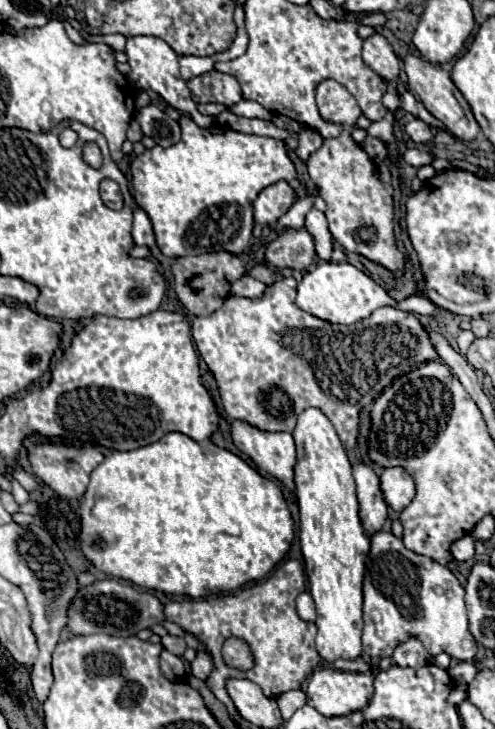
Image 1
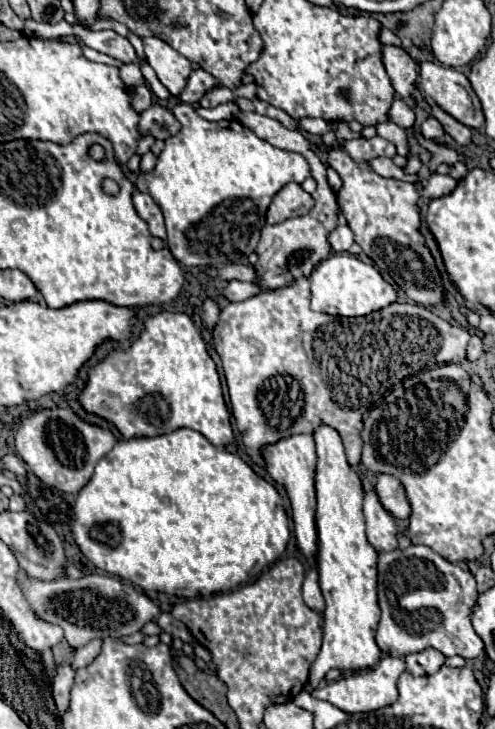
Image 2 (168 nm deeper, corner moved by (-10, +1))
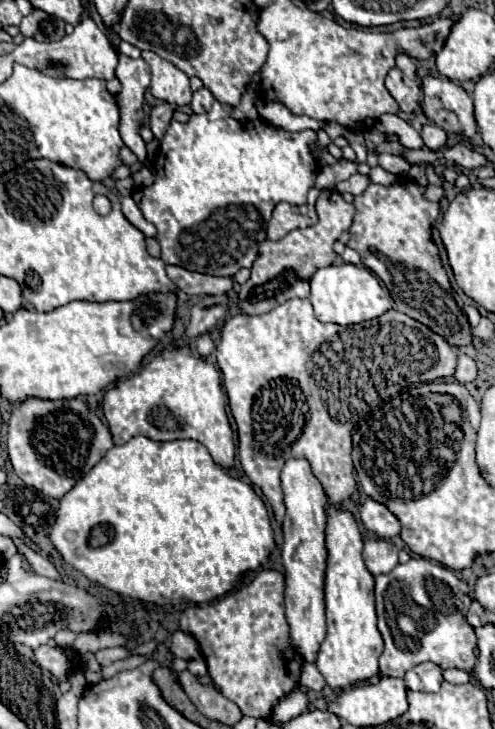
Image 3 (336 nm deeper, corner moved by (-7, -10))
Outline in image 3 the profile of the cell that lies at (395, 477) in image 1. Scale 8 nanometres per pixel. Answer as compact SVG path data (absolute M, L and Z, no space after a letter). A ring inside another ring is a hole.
M367 498L361 506L361 522L363 526L373 532L375 536L383 536L383 538L393 538L399 534L401 524L397 520L397 516L393 512L389 512L389 508L373 498Z

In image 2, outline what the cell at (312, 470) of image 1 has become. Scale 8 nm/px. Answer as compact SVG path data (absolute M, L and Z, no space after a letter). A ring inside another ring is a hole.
M320 425L314 431L318 467L316 467L316 527L318 527L318 573L320 587L326 599L324 611L324 639L320 653L310 667L310 687L318 687L330 669L358 671L368 669L380 661L382 651L374 641L380 621L380 607L376 599L376 549L368 543L364 533L362 501L364 491L358 475L346 461L340 435Z

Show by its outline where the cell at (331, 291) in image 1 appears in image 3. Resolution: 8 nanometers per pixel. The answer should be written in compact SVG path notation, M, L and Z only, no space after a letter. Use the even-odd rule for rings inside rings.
M341 264L341 266L327 266L319 268L311 278L311 294L309 300L315 310L315 318L319 322L333 322L333 324L359 324L365 320L379 318L387 310L395 306L391 294L379 284L379 280L363 266Z

